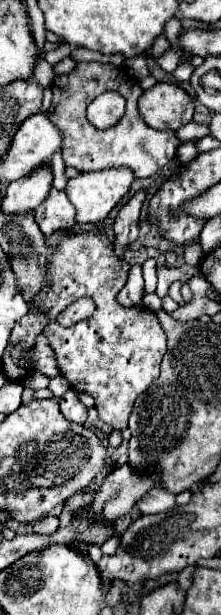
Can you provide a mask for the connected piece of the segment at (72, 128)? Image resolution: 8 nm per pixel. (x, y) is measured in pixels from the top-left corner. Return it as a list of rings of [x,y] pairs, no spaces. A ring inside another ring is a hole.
[[[79,62],[77,68],[69,74],[59,74],[53,84],[53,104],[47,110],[49,120],[63,132],[63,162],[65,166],[73,166],[79,172],[93,172],[93,170],[105,170],[105,168],[117,168],[117,166],[127,166],[135,172],[137,178],[151,178],[157,174],[163,166],[167,166],[173,156],[177,146],[181,144],[175,132],[171,130],[153,130],[149,128],[139,110],[137,110],[137,100],[143,94],[143,88],[139,80],[131,78],[125,68],[115,66],[115,64],[101,64],[101,62]],[[105,90],[115,90],[127,100],[127,110],[125,116],[119,120],[117,126],[109,130],[97,130],[93,128],[87,118],[85,110],[89,102],[103,94]]]

